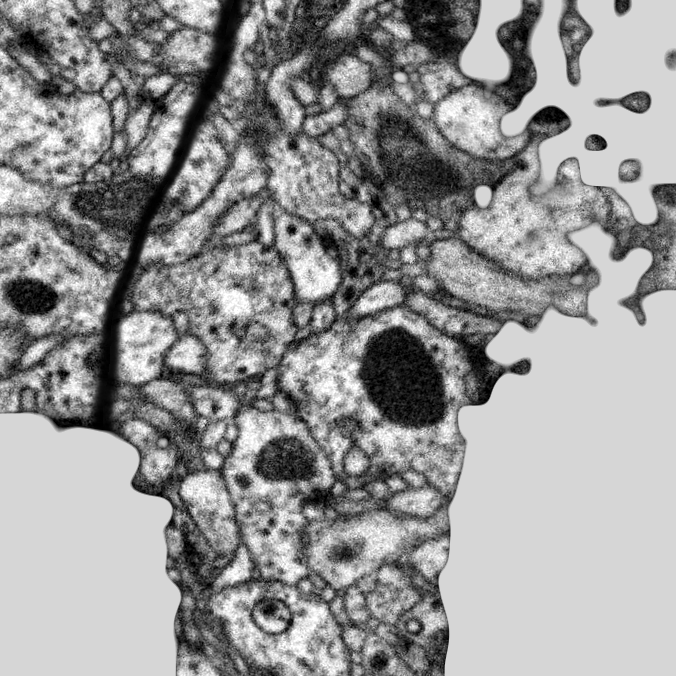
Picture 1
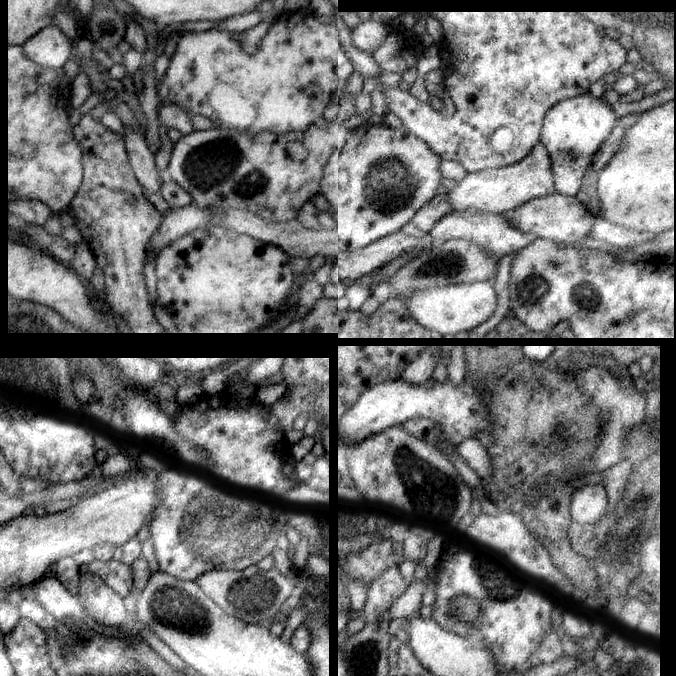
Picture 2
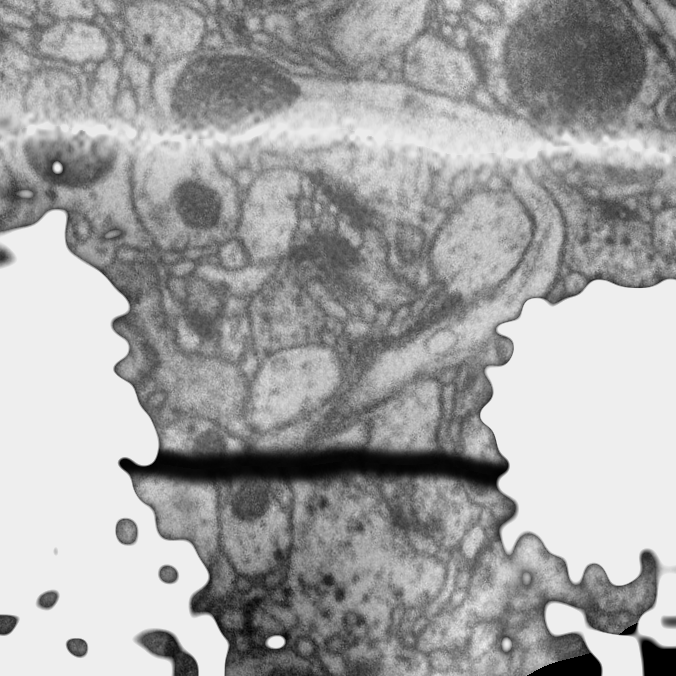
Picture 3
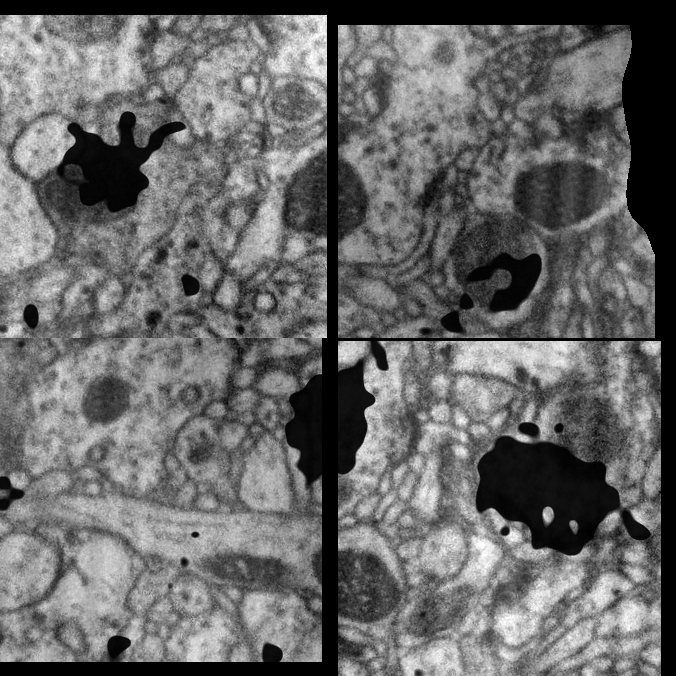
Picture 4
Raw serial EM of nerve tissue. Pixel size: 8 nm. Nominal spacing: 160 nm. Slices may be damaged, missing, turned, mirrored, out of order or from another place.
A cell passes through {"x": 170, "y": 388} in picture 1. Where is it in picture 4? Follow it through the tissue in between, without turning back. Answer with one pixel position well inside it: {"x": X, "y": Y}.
{"x": 274, "y": 383}

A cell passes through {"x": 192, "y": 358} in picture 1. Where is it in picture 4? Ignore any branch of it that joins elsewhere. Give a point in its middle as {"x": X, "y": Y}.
{"x": 282, "y": 344}

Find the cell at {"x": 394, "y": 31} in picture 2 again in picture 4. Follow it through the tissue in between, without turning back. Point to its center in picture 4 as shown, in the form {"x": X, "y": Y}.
{"x": 215, "y": 108}

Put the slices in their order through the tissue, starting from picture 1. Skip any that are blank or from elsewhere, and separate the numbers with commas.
1, 4, 3, 2

